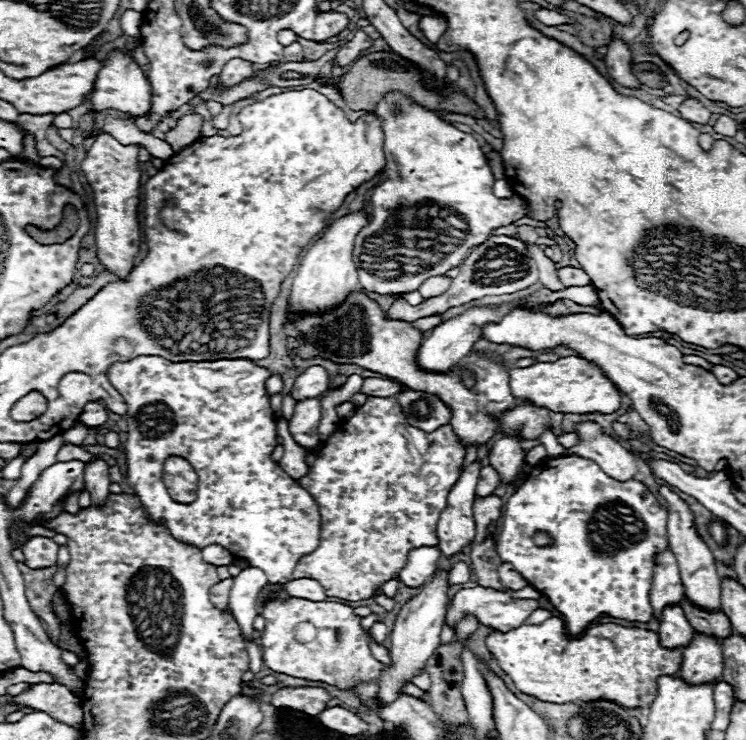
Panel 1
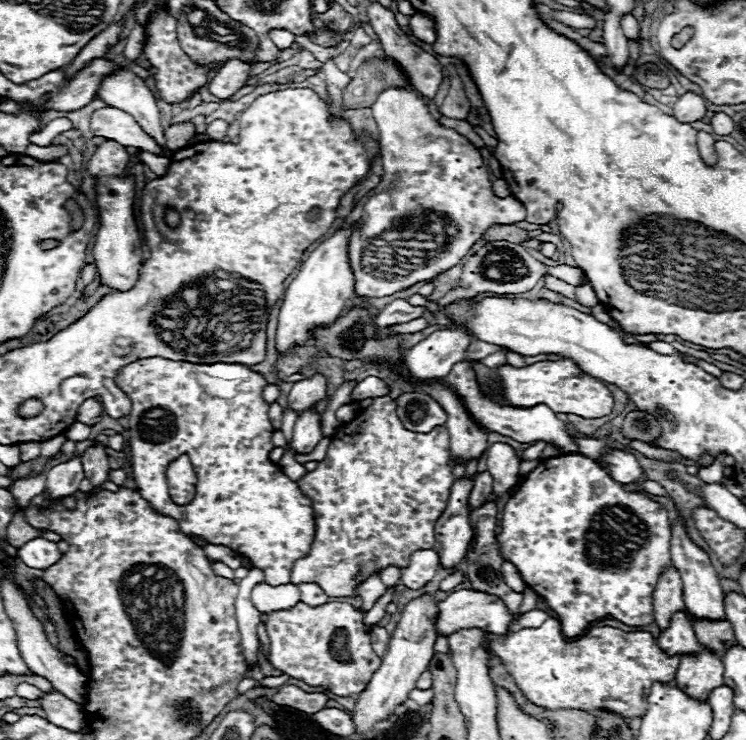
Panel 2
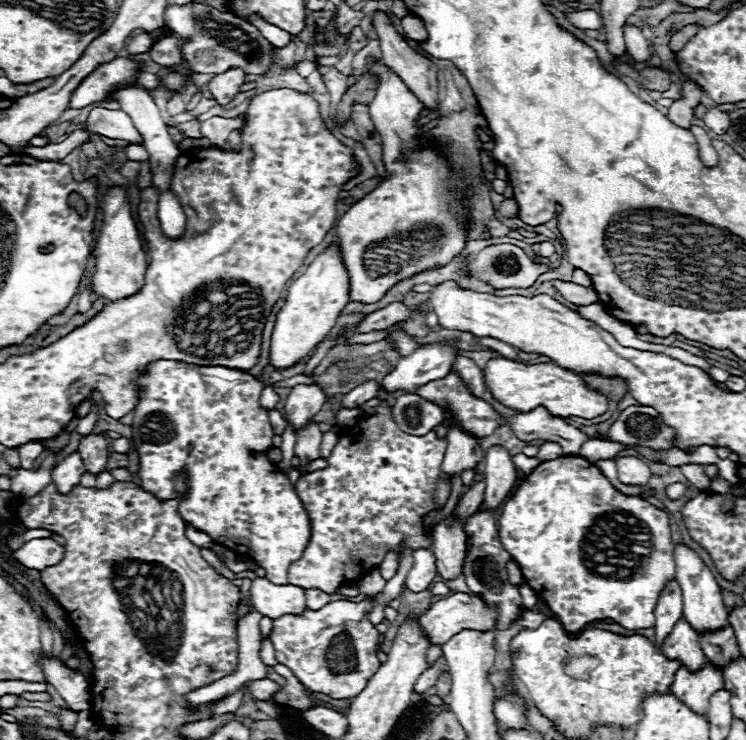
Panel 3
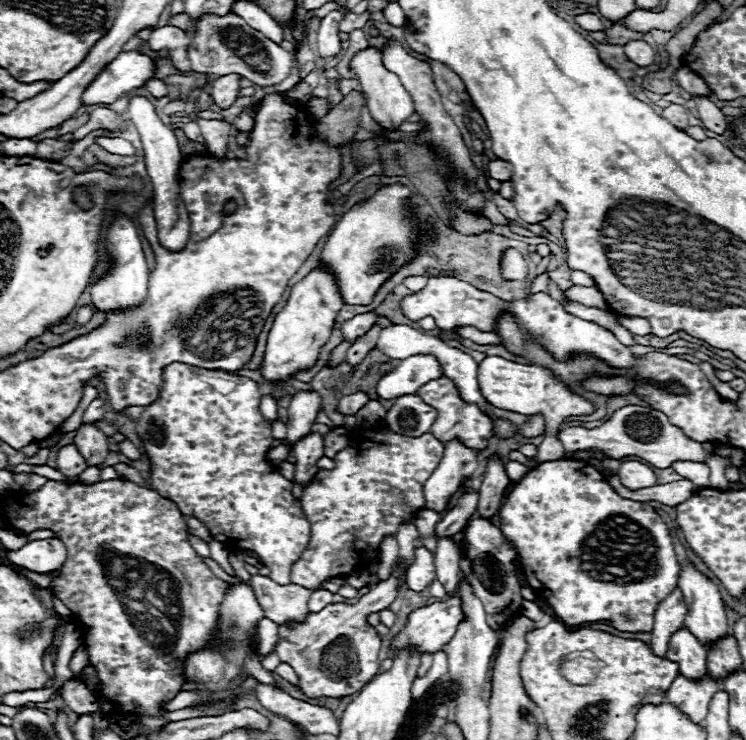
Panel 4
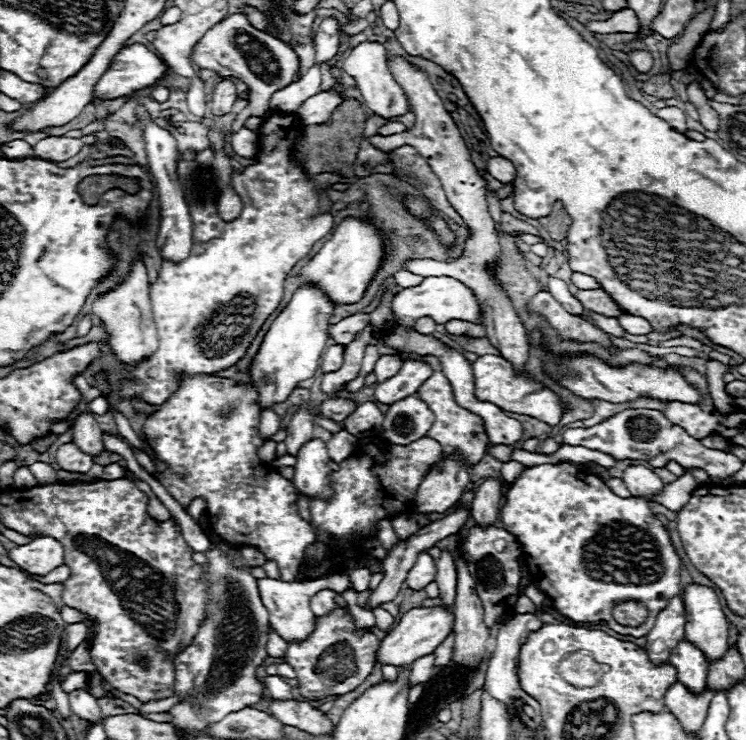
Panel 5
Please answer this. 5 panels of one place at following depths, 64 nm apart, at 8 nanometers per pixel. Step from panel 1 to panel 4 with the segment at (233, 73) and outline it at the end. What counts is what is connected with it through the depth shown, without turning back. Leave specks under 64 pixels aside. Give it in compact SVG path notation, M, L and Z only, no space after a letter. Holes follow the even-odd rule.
M228 74L228 76L220 76L212 82L212 100L218 108L226 110L234 104L234 100L238 98L238 90L240 90L240 76L238 74Z

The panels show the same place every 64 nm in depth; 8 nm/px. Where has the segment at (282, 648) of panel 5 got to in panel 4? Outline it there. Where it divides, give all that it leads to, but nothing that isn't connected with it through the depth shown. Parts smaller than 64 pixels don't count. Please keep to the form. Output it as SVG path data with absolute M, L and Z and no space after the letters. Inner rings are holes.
M264 618L264 620L260 622L260 638L262 638L262 642L260 642L260 652L262 652L262 654L274 652L274 650L276 650L276 644L278 644L278 626L276 626L272 620Z

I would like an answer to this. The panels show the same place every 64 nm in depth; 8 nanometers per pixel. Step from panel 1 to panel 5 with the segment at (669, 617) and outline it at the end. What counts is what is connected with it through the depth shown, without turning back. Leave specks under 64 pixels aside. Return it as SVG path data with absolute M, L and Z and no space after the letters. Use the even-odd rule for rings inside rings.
M682 640L670 654L670 664L676 668L676 680L686 684L690 692L702 692L708 678L708 662L704 654L692 646L688 640Z

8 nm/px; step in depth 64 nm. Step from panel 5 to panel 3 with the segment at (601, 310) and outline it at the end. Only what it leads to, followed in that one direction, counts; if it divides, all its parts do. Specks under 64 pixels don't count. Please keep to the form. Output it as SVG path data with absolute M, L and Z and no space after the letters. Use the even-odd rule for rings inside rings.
M554 280L552 284L554 284L554 286L560 290L560 294L562 294L568 302L572 302L572 304L588 306L588 304L600 302L600 298L598 298L598 294L596 294L596 290L594 290L592 286L586 288L586 286L578 286L578 284L572 284L572 282L558 282L558 280Z

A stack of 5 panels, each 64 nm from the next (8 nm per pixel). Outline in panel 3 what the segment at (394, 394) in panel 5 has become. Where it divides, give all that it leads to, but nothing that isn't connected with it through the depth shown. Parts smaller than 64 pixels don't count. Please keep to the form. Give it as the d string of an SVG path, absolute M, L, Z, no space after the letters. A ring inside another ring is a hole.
M432 342L426 348L418 348L410 356L400 358L398 366L384 376L380 388L386 392L416 392L416 388L446 376L456 352L454 342Z

